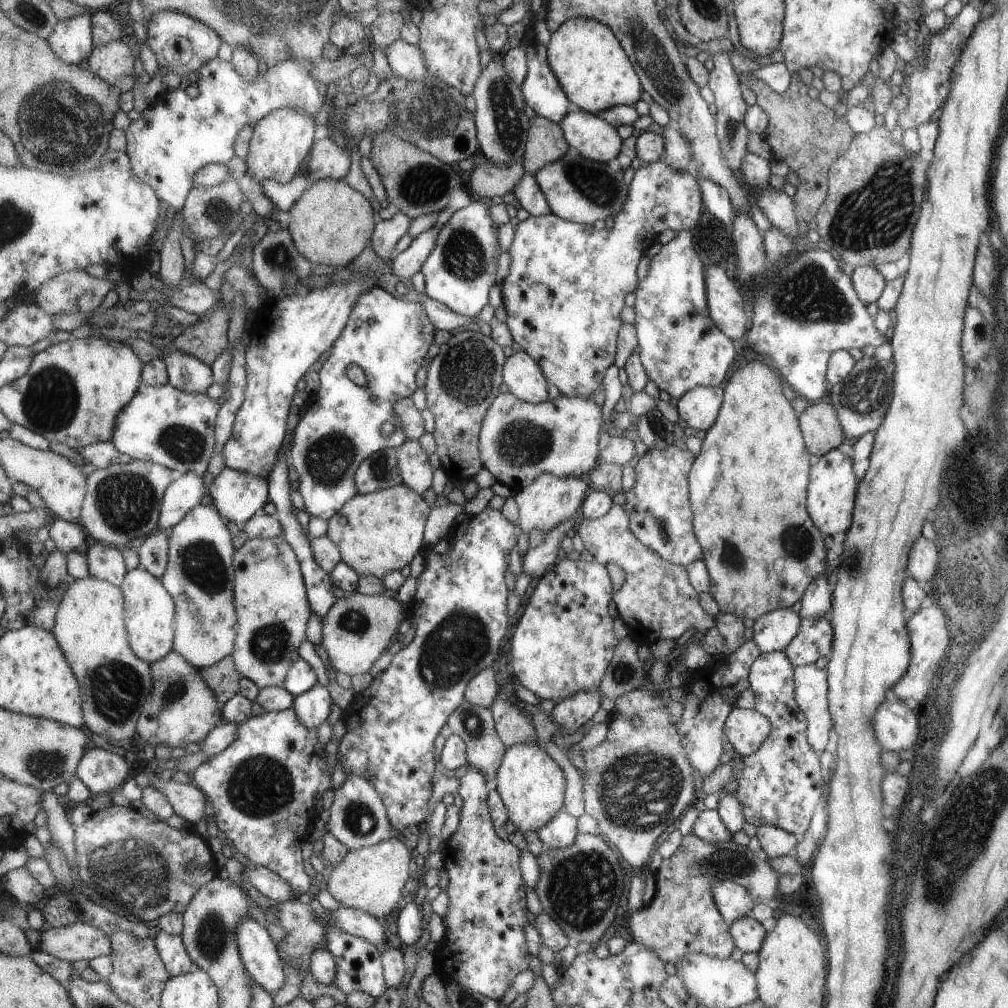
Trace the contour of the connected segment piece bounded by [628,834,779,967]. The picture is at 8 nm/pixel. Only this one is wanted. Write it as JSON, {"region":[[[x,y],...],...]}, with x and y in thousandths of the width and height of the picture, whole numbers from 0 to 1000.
{"region":[[[685,827],[678,829],[676,837],[664,851],[657,853],[648,871],[650,872],[648,891],[642,898],[638,897],[637,900],[626,905],[624,923],[628,934],[638,937],[640,940],[646,941],[646,944],[650,944],[654,952],[667,955],[670,959],[671,955],[676,952],[676,948],[682,944],[695,944],[695,946],[701,946],[707,950],[723,950],[723,946],[727,942],[728,933],[725,933],[724,925],[721,925],[721,917],[709,900],[707,885],[705,885],[705,877],[709,877],[709,873],[725,872],[732,878],[740,880],[751,895],[761,896],[767,901],[770,898],[768,891],[773,885],[771,884],[773,866],[765,861],[763,852],[753,851],[752,847],[741,842],[740,839],[730,838],[725,833],[704,837]]]}

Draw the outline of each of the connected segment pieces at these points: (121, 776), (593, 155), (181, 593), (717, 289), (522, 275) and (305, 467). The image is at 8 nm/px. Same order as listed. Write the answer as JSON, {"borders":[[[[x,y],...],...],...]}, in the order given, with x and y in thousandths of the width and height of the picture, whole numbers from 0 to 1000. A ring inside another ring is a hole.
{"borders":[[[[90,742],[78,758],[76,772],[90,784],[91,789],[105,788],[129,773],[130,760],[124,754],[102,742]]],[[[568,107],[556,124],[564,144],[578,156],[592,162],[610,161],[616,137],[608,124],[573,107]]],[[[197,500],[171,525],[167,541],[167,563],[160,575],[175,598],[173,646],[178,647],[188,659],[199,666],[223,655],[233,644],[236,607],[232,597],[234,567],[231,530],[227,528],[224,517],[212,503]]],[[[703,264],[701,266],[701,307],[703,308],[705,317],[709,319],[712,326],[724,337],[735,338],[739,330],[739,321],[741,321],[741,313],[737,312],[735,304],[735,294],[733,290],[727,286],[727,280],[721,276],[721,272],[713,266],[713,264]]],[[[652,159],[646,163],[636,163],[628,173],[628,179],[622,190],[622,198],[618,202],[618,208],[614,208],[614,212],[609,216],[608,226],[606,228],[600,225],[597,228],[589,228],[588,224],[572,222],[566,219],[560,218],[549,211],[537,215],[525,215],[521,219],[516,220],[511,225],[510,237],[508,244],[505,247],[507,250],[508,262],[506,269],[500,274],[500,305],[504,313],[502,321],[505,323],[509,331],[510,338],[513,339],[520,348],[523,348],[527,354],[537,361],[543,377],[551,382],[556,387],[558,392],[562,393],[580,393],[589,394],[593,393],[593,385],[598,380],[598,369],[606,363],[608,359],[608,351],[610,351],[610,337],[613,337],[612,327],[616,324],[616,317],[614,317],[614,308],[618,306],[618,296],[620,292],[628,291],[632,285],[632,274],[630,274],[630,264],[638,252],[638,246],[651,240],[653,232],[660,228],[666,227],[667,229],[674,230],[674,228],[687,228],[690,224],[690,220],[695,210],[695,188],[692,181],[689,179],[688,174],[684,174],[683,171],[672,171],[666,169],[664,165],[658,163],[657,159]]],[[[378,285],[369,286],[356,294],[339,333],[332,339],[332,343],[326,349],[327,354],[316,368],[317,385],[314,390],[308,393],[307,405],[297,418],[292,436],[289,438],[287,459],[298,471],[297,488],[304,500],[307,513],[316,512],[327,517],[354,491],[352,474],[359,459],[366,452],[382,444],[397,444],[404,438],[400,423],[395,421],[392,403],[394,399],[406,396],[414,389],[416,383],[413,372],[422,359],[428,341],[433,340],[434,329],[435,326],[426,315],[426,310],[420,301],[400,300]],[[346,361],[355,362],[361,368],[365,377],[363,383],[354,383],[344,373],[342,367]],[[382,419],[392,424],[384,433],[378,431],[378,423]]]]}

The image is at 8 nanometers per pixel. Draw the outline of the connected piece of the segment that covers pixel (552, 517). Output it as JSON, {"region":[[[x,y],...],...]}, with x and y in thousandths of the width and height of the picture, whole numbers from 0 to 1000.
{"region":[[[539,470],[530,480],[519,484],[513,490],[510,490],[516,511],[511,518],[516,526],[525,529],[531,524],[541,526],[545,530],[551,522],[559,520],[561,516],[575,511],[577,501],[586,488],[586,478],[580,472],[559,472],[555,474],[549,470]]]}

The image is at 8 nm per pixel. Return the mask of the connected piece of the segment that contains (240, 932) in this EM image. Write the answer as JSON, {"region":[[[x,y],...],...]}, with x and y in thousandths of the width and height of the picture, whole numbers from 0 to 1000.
{"region":[[[245,911],[235,921],[235,937],[246,965],[267,986],[275,986],[283,978],[285,960],[267,925],[253,911]]]}

